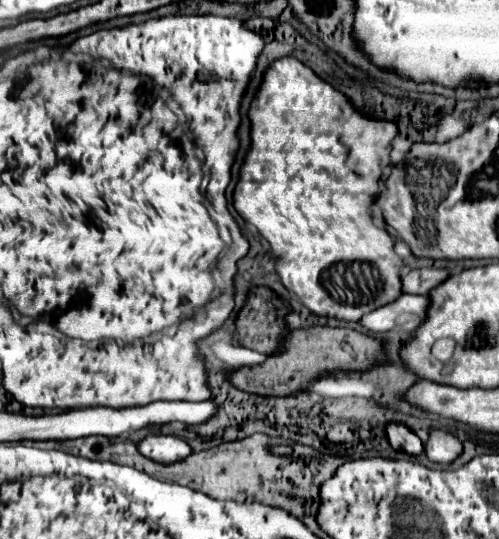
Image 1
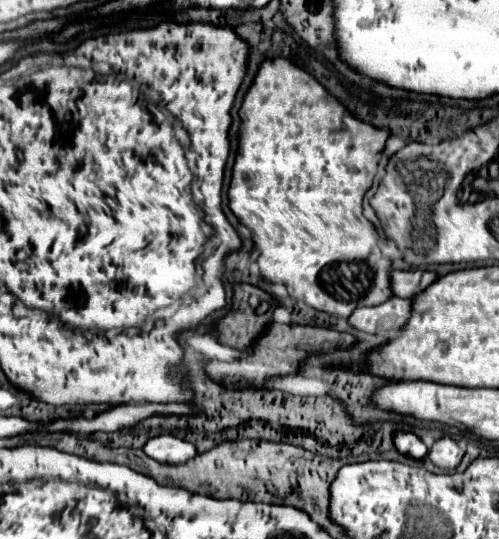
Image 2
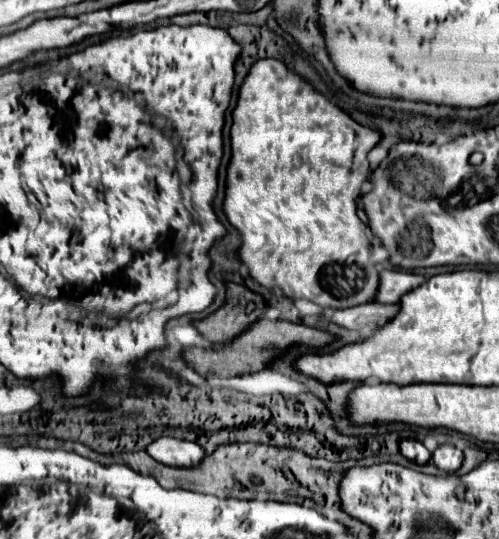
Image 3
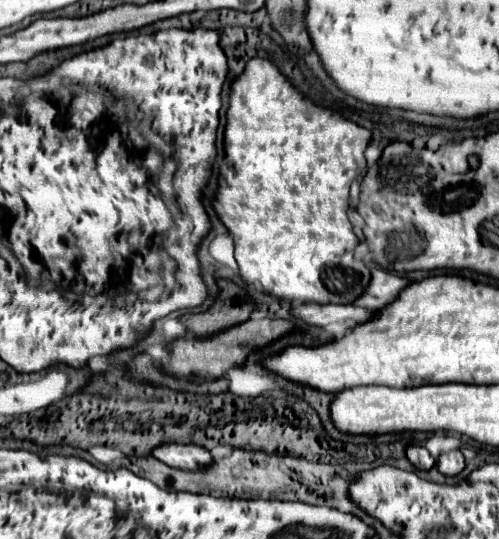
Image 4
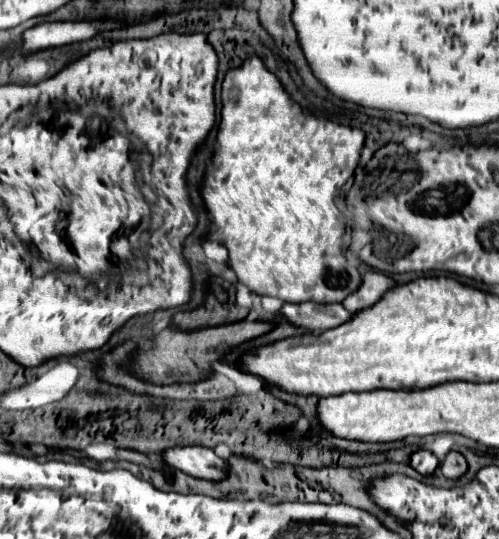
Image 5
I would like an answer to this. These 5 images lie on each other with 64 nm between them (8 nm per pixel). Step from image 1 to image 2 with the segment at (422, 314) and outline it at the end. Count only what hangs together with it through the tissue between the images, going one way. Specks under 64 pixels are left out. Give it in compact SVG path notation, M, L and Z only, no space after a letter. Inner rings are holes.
M392 298L376 308L360 308L356 310L348 322L362 332L368 334L384 334L396 328L402 328L410 318L412 300L410 298Z

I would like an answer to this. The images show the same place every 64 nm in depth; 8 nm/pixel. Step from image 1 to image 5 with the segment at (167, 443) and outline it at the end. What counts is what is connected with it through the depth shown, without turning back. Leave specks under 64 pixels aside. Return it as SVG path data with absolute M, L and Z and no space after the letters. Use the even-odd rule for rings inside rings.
M204 446L168 448L162 452L162 458L168 466L202 480L222 480L224 472L228 472L228 464Z

